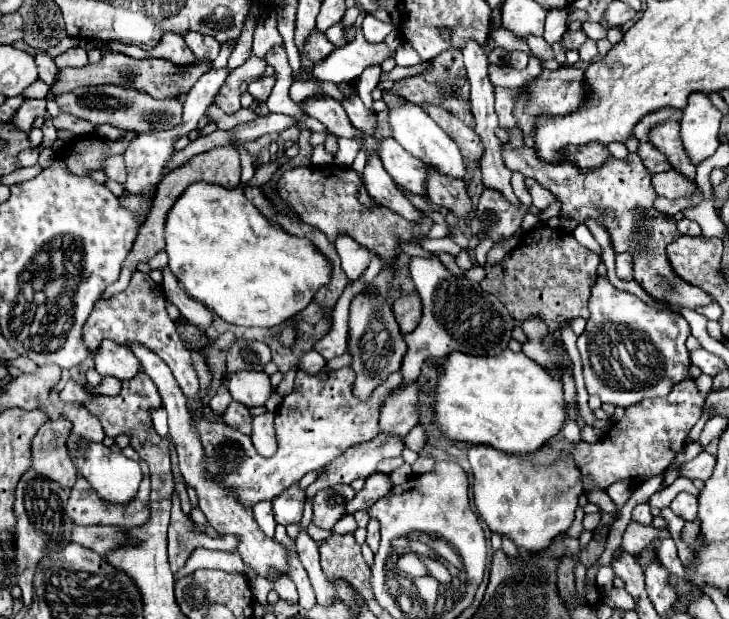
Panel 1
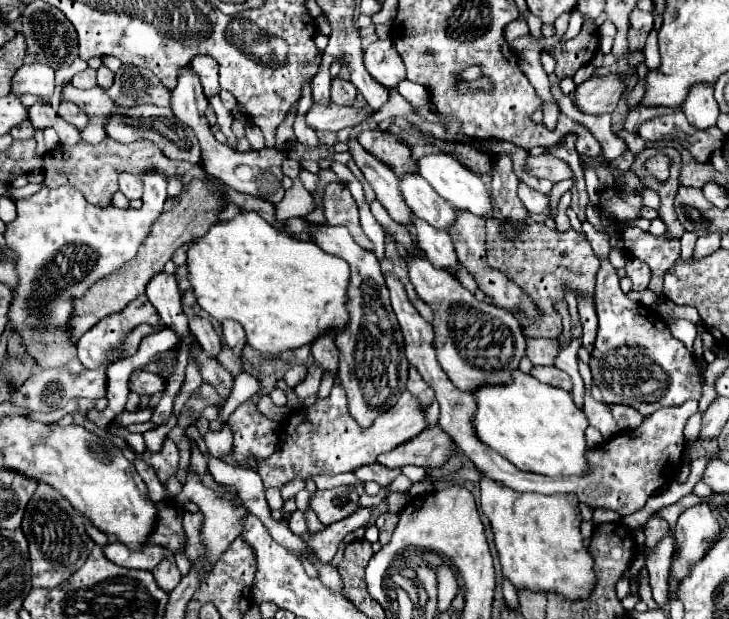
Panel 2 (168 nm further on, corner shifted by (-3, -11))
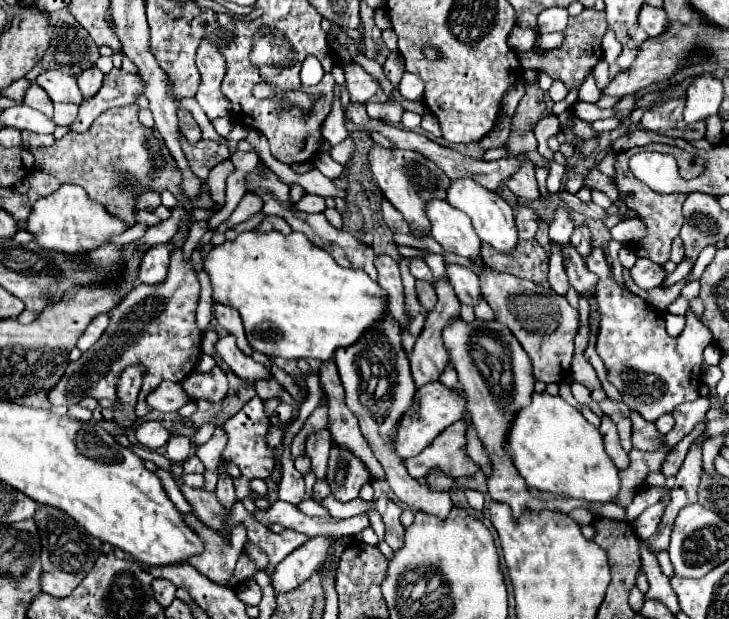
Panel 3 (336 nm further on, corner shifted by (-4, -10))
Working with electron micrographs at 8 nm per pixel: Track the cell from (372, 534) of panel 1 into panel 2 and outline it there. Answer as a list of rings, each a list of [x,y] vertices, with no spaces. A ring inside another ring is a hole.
[[[381,513],[379,517],[377,517],[377,527],[379,527],[379,541],[383,543],[383,545],[387,545],[389,543],[389,539],[391,539],[391,533],[393,533],[393,529],[395,529],[395,523],[399,521],[399,517],[397,515],[393,515],[393,513]]]

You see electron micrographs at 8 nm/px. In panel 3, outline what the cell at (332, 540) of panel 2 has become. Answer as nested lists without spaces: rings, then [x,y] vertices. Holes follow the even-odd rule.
[[[314,536],[300,548],[296,548],[280,566],[276,566],[276,574],[272,574],[272,586],[276,592],[294,590],[304,580],[308,580],[318,566],[326,560],[328,550],[332,546],[332,536]]]

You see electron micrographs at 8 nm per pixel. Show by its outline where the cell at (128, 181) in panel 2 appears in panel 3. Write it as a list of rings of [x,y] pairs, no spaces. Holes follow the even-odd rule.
[[[144,188],[138,198],[136,198],[136,208],[142,208],[142,210],[154,210],[156,206],[160,206],[160,194],[150,190],[150,188]]]

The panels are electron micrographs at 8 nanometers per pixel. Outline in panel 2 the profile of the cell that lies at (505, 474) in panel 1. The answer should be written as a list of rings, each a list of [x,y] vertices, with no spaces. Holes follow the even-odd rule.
[[[487,475],[481,479],[481,511],[493,527],[503,575],[517,591],[557,593],[565,599],[579,601],[587,599],[591,589],[595,589],[593,559],[583,545],[577,507],[579,501],[575,495],[547,497],[539,493],[517,493]]]

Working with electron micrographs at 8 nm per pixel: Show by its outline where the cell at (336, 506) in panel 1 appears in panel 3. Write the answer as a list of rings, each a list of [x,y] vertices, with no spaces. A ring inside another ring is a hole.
[[[332,448],[328,460],[328,476],[326,476],[332,494],[338,502],[350,502],[358,498],[358,492],[364,482],[368,482],[368,472],[360,466],[360,460],[344,448]]]

